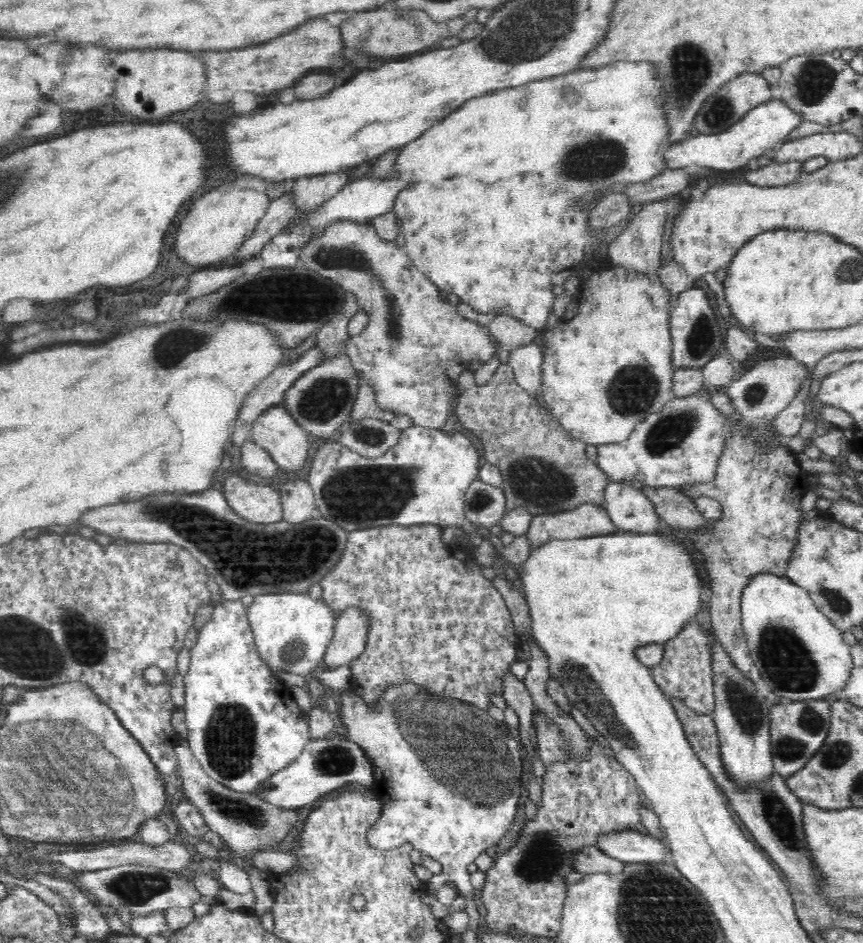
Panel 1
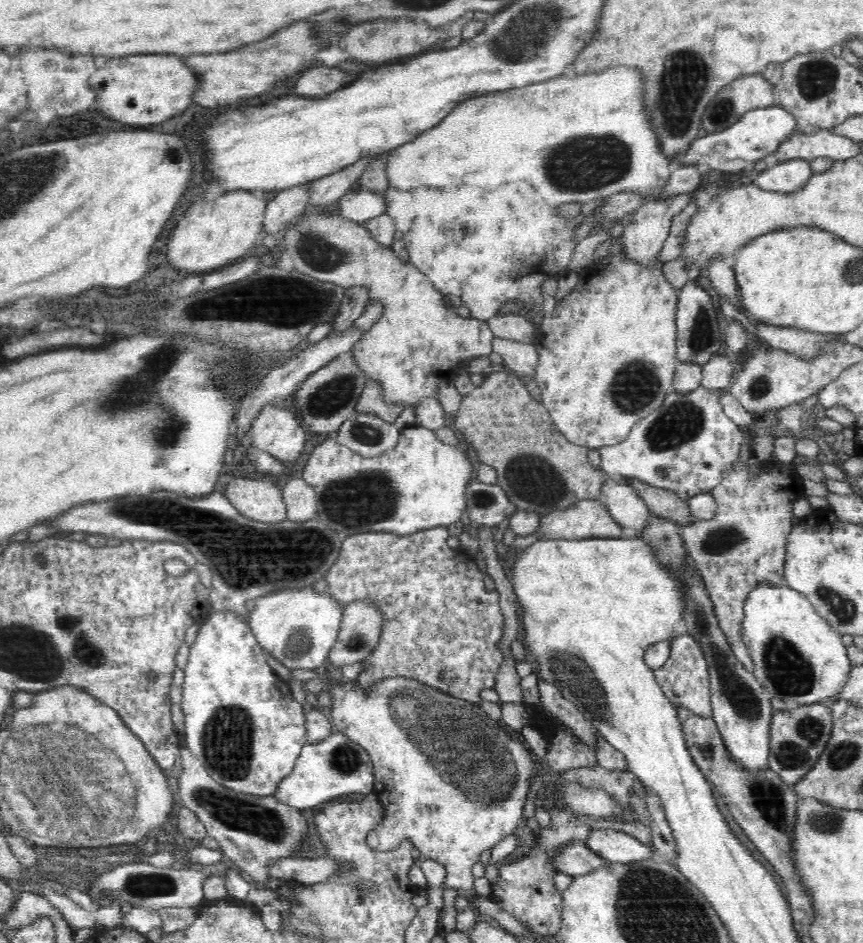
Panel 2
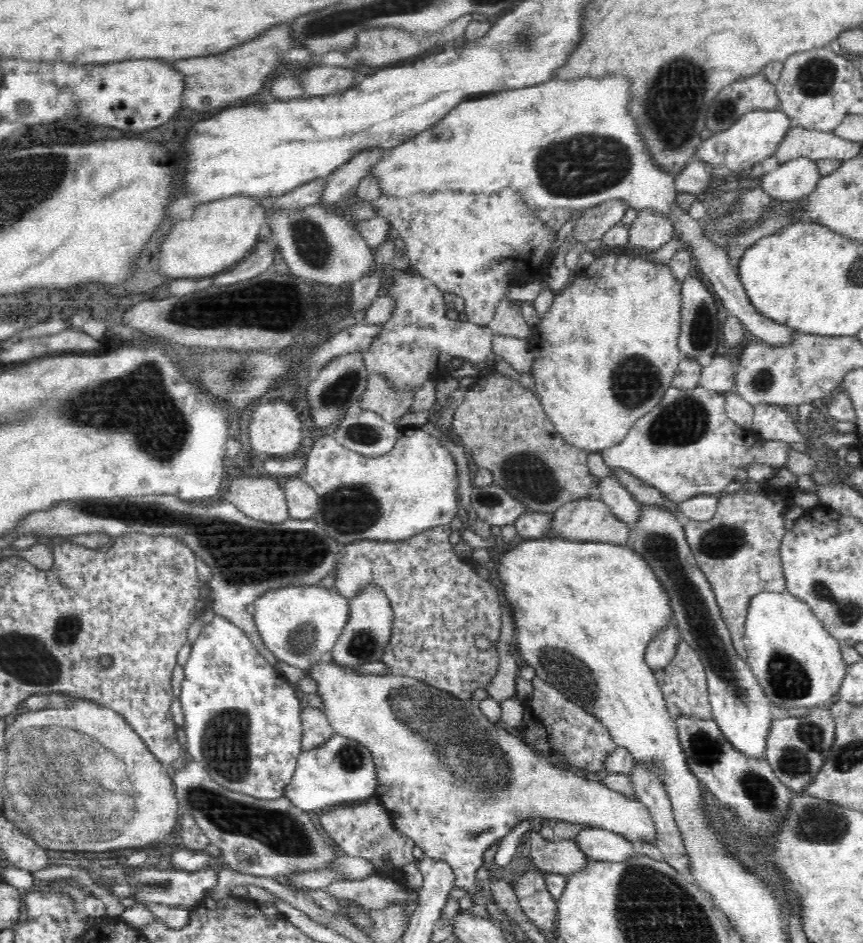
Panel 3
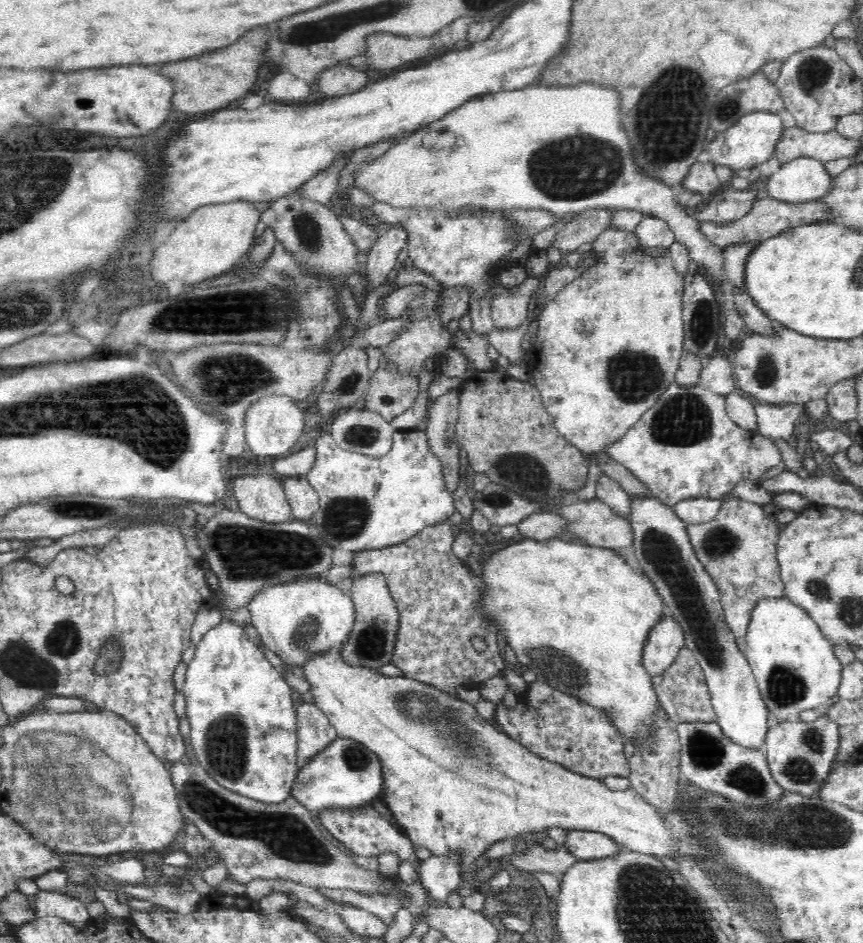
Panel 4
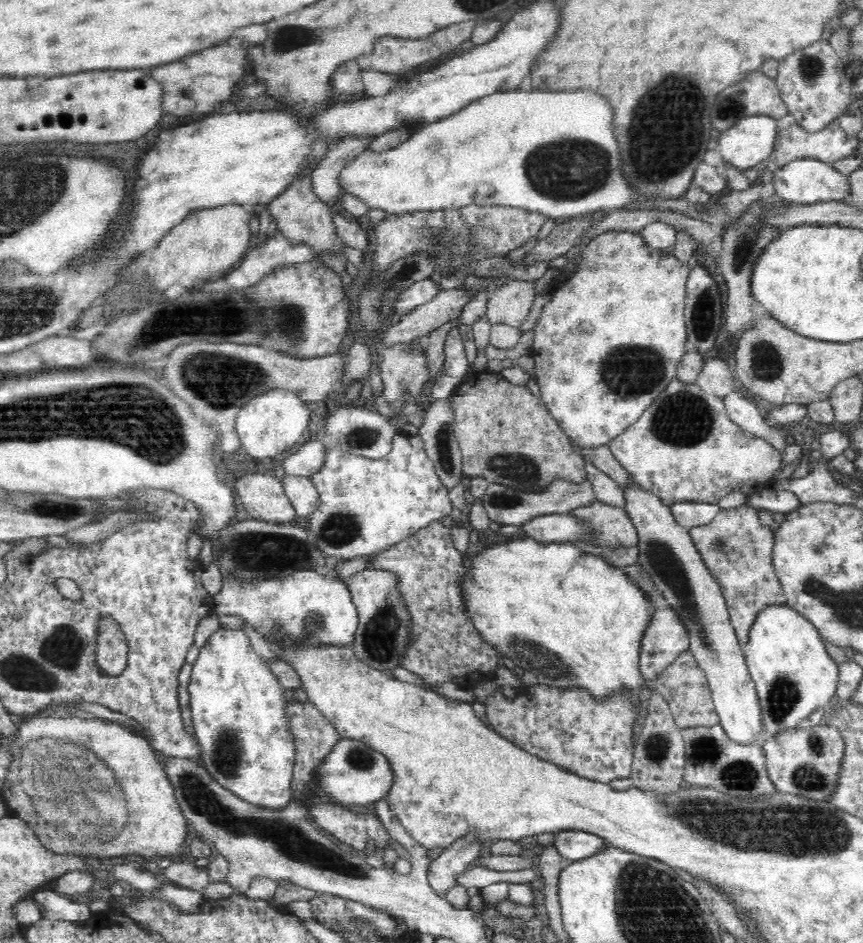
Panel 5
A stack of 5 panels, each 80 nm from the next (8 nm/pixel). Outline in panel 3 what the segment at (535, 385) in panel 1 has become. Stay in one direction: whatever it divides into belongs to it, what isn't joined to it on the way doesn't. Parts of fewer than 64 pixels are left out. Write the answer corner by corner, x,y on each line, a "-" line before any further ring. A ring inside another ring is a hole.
496,334
492,340
492,348
495,354
502,356
519,373
530,373
530,368
534,364
534,355
527,341

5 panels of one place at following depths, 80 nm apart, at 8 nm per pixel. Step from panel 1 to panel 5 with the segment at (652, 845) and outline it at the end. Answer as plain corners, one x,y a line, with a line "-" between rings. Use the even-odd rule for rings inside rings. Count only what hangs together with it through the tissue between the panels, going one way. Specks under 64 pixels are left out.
559,831
551,844
562,857
579,861
594,856
600,849
606,848
608,842
586,831

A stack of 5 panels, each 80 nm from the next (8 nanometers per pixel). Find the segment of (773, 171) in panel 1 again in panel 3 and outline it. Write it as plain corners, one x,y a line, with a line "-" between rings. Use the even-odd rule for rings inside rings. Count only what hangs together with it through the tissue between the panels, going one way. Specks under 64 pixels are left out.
799,157
786,163
780,163
774,172
768,172
760,177
760,189
780,202
795,202
805,199
817,190
817,184
822,182
822,174
818,171
816,162
807,157

